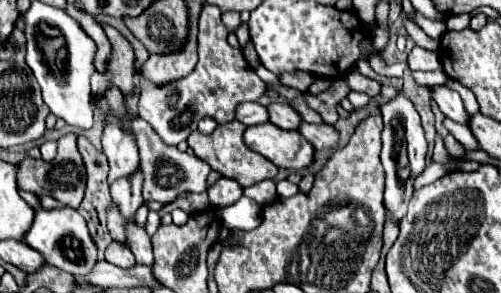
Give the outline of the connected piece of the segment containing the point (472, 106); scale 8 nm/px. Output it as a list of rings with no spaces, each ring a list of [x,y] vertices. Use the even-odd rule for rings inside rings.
[[[448,79],[446,85],[448,85],[452,91],[458,91],[458,93],[460,93],[460,97],[462,97],[462,101],[464,101],[464,105],[466,105],[466,111],[468,111],[470,115],[480,113],[478,101],[476,101],[474,93],[470,93],[470,89],[466,89],[462,83],[458,83],[458,81],[454,81],[454,79]]]

